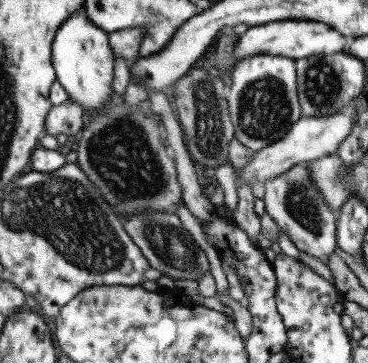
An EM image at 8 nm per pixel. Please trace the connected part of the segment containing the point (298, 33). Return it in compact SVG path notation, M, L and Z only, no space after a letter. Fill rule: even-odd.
M286 19L280 22L271 22L259 26L250 27L247 33L243 34L243 36L238 37L237 40L235 40L233 50L235 61L234 64L231 66L232 68L230 69L230 77L232 79L232 73L236 70L236 67L239 66L239 63L243 62L244 59L248 58L250 55L282 55L297 60L305 59L307 57L311 57L312 55L331 55L332 53L344 52L344 50L346 50L347 44L348 39L341 35L340 32L337 32L337 29L333 29L331 25L327 25L327 23L317 23L306 19Z

